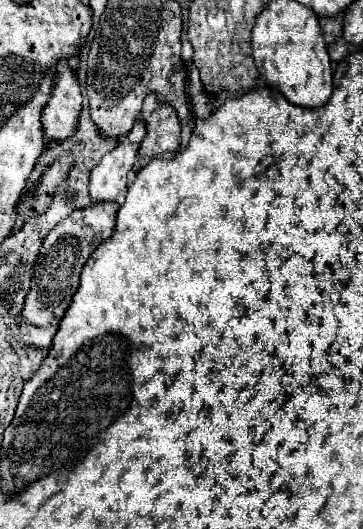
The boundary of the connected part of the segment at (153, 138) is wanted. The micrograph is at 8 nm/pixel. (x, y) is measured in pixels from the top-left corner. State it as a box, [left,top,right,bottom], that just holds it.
[140,94,180,158]

